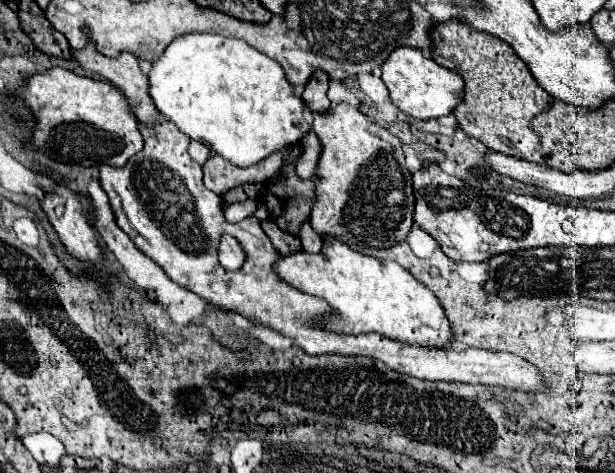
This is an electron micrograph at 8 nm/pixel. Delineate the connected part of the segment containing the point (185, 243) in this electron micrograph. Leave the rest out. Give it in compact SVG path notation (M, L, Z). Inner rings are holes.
M166 121L162 125L156 125L152 129L140 125L140 131L144 135L144 149L136 153L124 167L100 167L100 183L106 195L110 197L112 211L116 215L118 225L128 233L128 237L134 241L134 245L154 259L164 273L184 289L190 289L192 293L200 295L212 305L218 305L224 311L240 313L246 319L258 321L262 327L270 327L272 331L290 337L296 347L304 349L308 355L348 355L348 357L370 357L386 363L390 369L400 371L404 375L412 375L416 379L426 381L458 381L458 383L470 383L470 385L496 385L506 387L514 391L526 391L526 393L542 393L546 389L544 377L538 373L538 369L528 363L522 357L516 357L512 353L502 351L486 351L486 349L464 349L454 351L452 347L446 349L430 349L420 345L408 345L398 343L392 339L386 339L378 333L364 333L364 335L344 335L328 331L320 325L322 317L336 317L336 311L318 297L306 295L298 289L294 289L290 283L280 279L274 271L274 263L280 259L280 253L272 247L268 235L260 227L260 221L252 215L246 217L240 223L228 223L224 219L224 213L220 209L220 197L214 191L208 191L202 183L202 169L198 163L194 163L188 155L188 135L184 135L172 121ZM222 235L232 235L242 243L242 249L246 253L246 261L238 271L228 271L218 261L218 243Z

